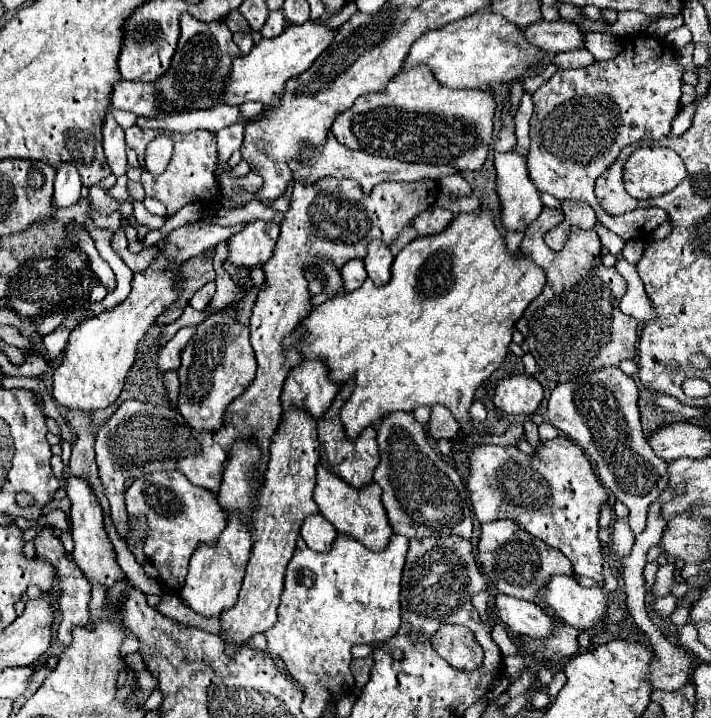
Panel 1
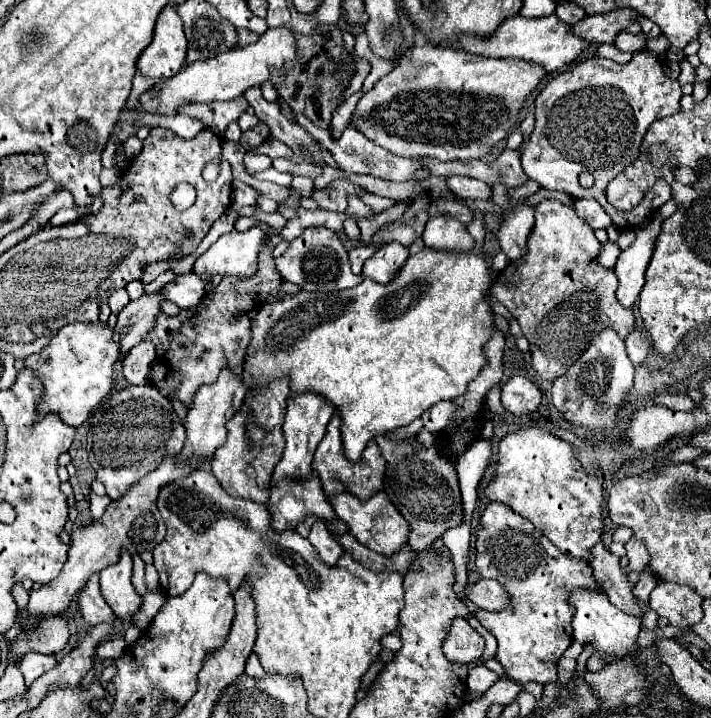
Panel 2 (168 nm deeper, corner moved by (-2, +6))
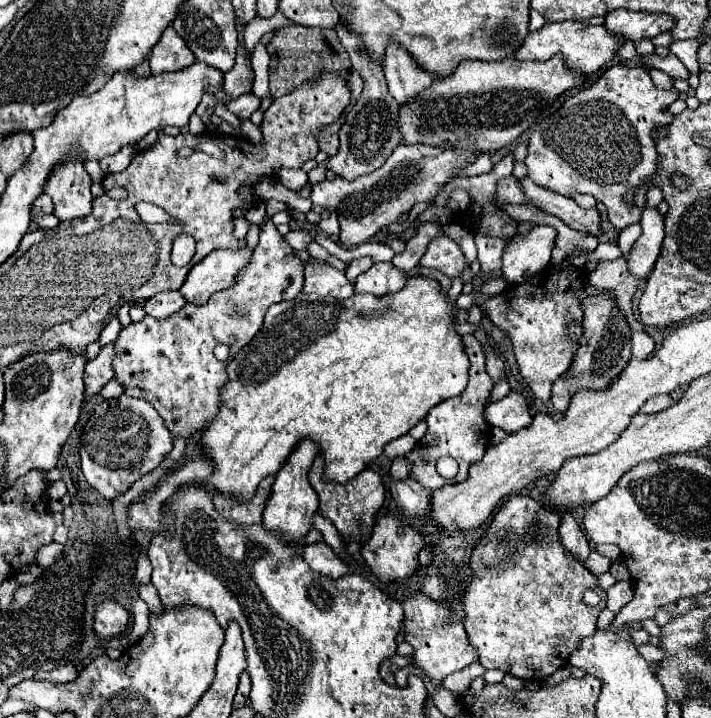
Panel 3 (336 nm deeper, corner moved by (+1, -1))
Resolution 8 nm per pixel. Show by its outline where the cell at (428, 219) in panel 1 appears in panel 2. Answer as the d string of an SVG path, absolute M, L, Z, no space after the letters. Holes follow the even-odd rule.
M433 217L427 221L423 231L425 247L433 247L435 251L453 251L453 253L469 253L473 251L473 237L467 227L453 217Z

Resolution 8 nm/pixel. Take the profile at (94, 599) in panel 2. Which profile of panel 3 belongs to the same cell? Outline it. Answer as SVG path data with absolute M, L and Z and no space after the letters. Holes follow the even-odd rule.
M104 600L96 606L92 626L100 638L114 638L128 628L128 618L128 610L124 610L118 602Z

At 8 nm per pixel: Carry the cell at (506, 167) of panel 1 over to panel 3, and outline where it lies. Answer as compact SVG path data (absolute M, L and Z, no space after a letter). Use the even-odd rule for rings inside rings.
M534 226L526 234L516 232L506 240L502 256L502 276L506 282L522 282L548 266L554 248L556 230L552 226Z

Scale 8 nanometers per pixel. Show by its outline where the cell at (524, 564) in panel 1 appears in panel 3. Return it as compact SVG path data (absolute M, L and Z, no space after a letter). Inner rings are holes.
M522 494L510 496L490 520L490 526L484 530L482 538L472 550L470 556L470 570L472 578L466 586L464 602L464 628L470 636L470 642L478 648L480 664L484 668L496 668L510 676L522 680L544 680L556 670L564 668L568 656L578 648L578 640L582 636L590 636L596 632L598 614L606 608L606 592L600 590L598 578L586 570L570 552L564 550L558 536L536 536L528 540L524 534L536 532L536 518L540 512L540 504ZM592 588L598 590L602 602L598 606L586 606L582 602L582 590Z

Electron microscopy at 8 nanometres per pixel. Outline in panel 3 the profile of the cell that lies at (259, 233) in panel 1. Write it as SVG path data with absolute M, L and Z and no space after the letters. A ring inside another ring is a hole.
M250 246L232 250L214 250L204 260L200 260L188 272L186 282L182 284L180 292L186 296L188 302L206 304L206 300L226 288L232 288L252 258Z

